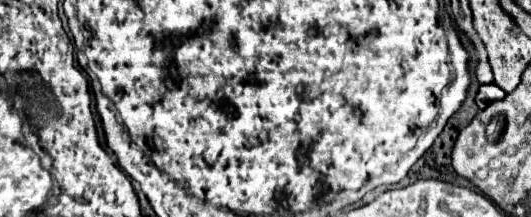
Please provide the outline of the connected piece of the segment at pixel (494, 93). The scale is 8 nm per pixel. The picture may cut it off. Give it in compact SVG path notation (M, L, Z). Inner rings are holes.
M481 84L479 92L475 96L475 104L483 110L489 102L499 100L499 98L505 98L505 92L499 86L495 86L495 84Z

